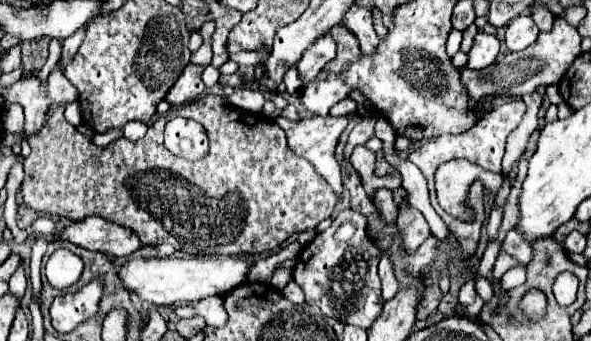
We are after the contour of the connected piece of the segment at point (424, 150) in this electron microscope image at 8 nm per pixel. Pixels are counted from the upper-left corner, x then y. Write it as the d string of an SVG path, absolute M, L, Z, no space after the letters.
M501 105L497 107L495 111L487 113L473 129L469 129L467 133L461 133L461 135L441 135L437 139L429 139L425 141L423 145L419 145L415 151L409 153L409 161L413 161L421 173L425 175L427 179L427 187L429 187L429 199L431 199L431 205L433 209L439 213L443 211L435 199L435 183L433 183L433 175L437 171L437 167L441 163L447 163L451 159L467 159L469 163L475 163L487 171L493 171L493 173L501 173L501 159L503 159L503 153L505 153L505 139L507 135L521 123L523 115L525 115L525 105Z

